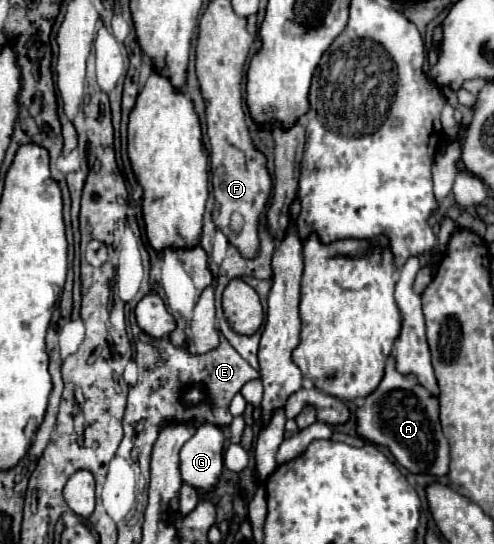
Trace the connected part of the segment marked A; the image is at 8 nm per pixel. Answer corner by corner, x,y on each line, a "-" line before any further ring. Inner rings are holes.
388,358
380,386
366,396
356,416
358,434
374,444
388,446
396,460
410,472
430,472
434,476
444,476
448,472
450,448
440,428
438,400
432,398
430,392
416,382
416,378
396,372
394,358

